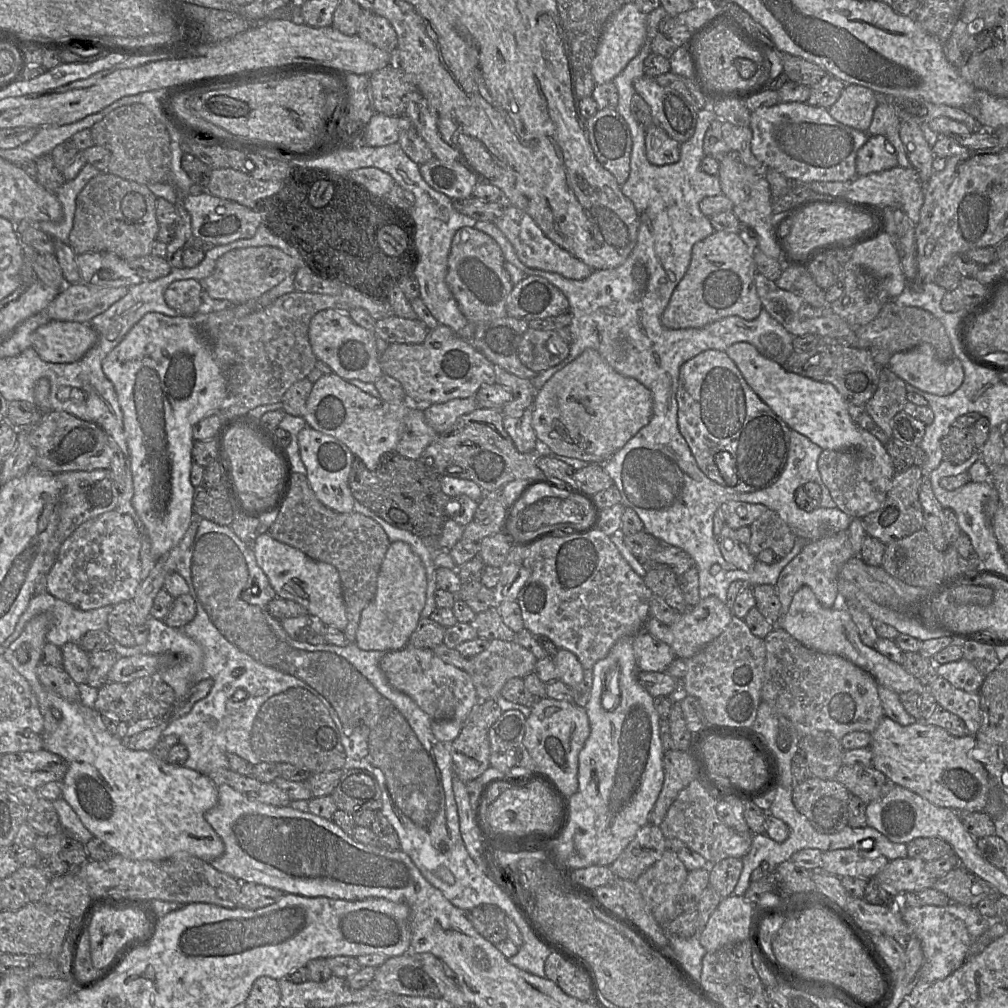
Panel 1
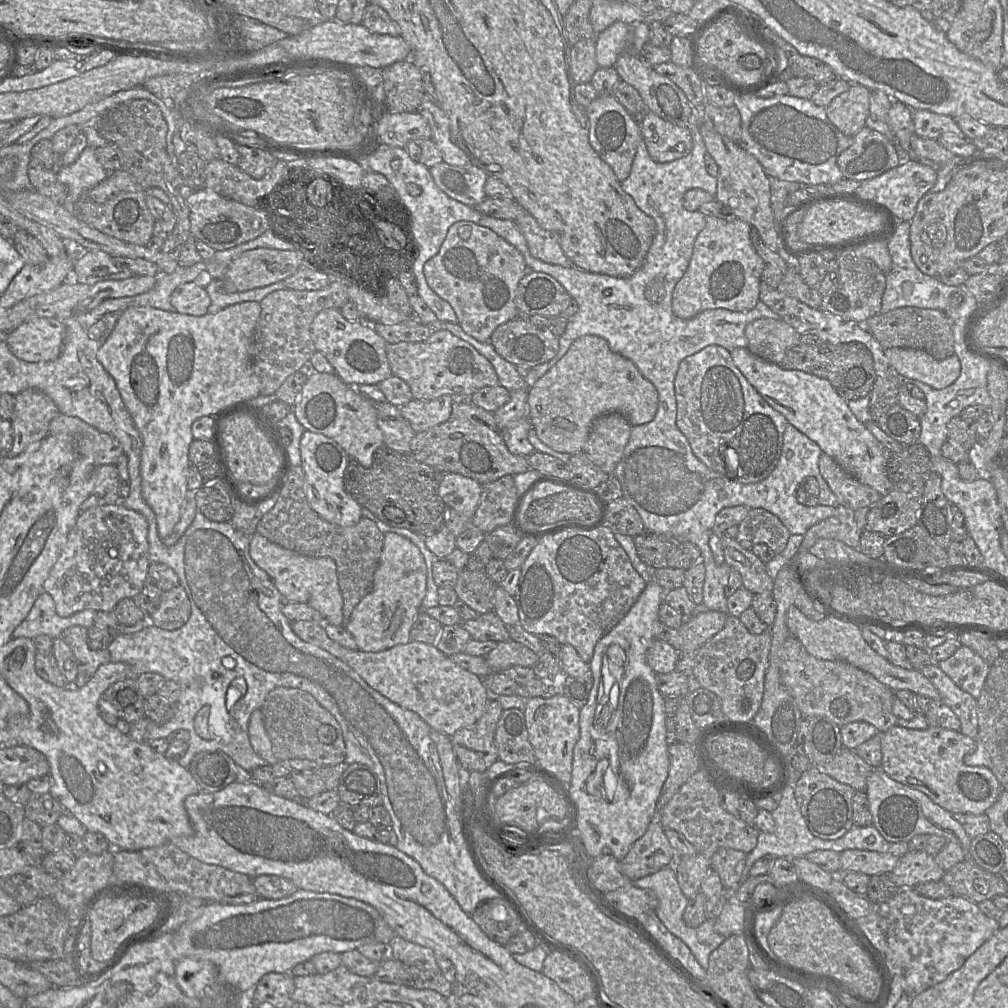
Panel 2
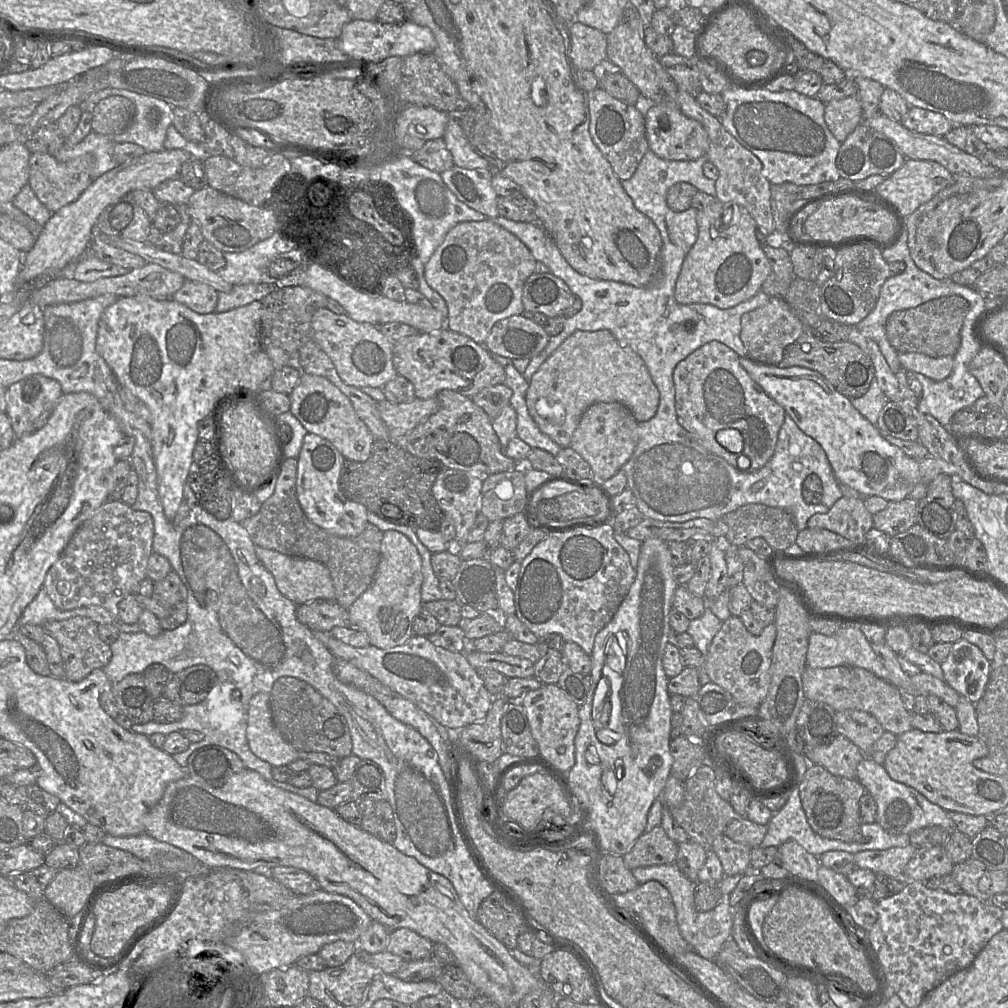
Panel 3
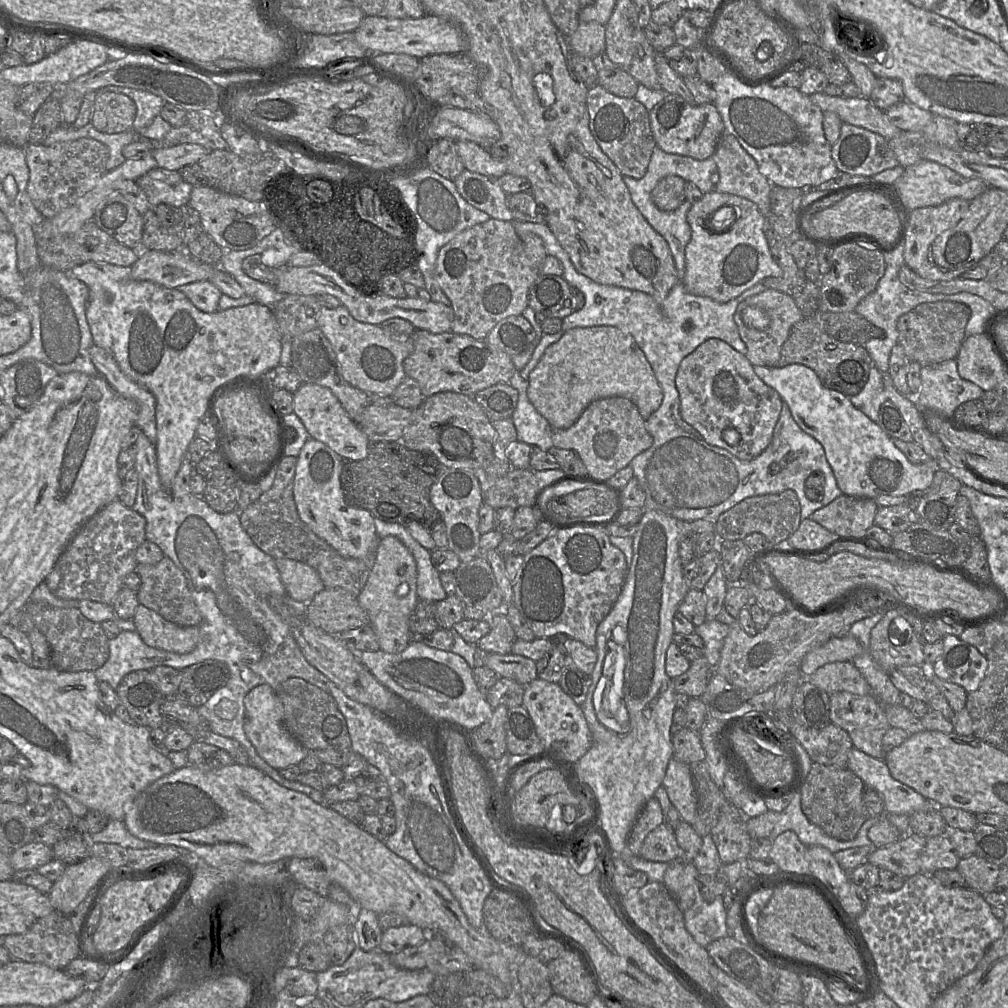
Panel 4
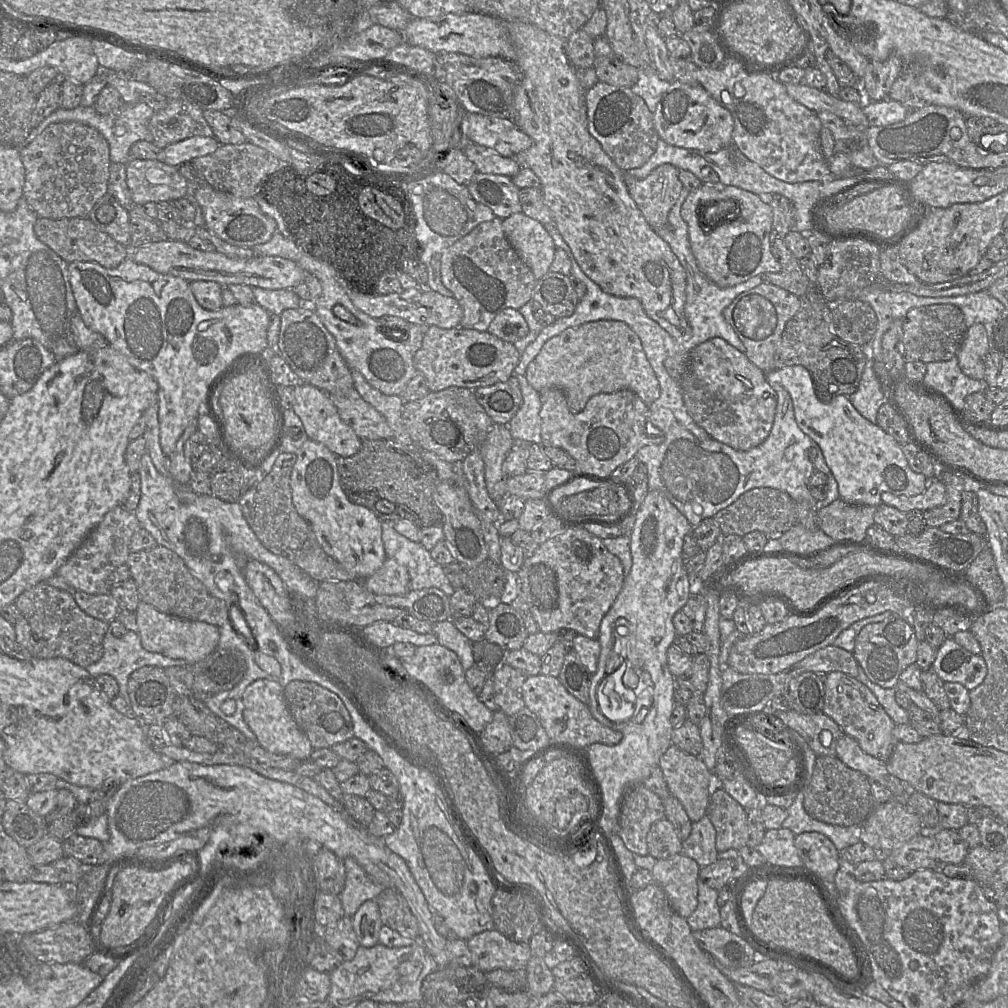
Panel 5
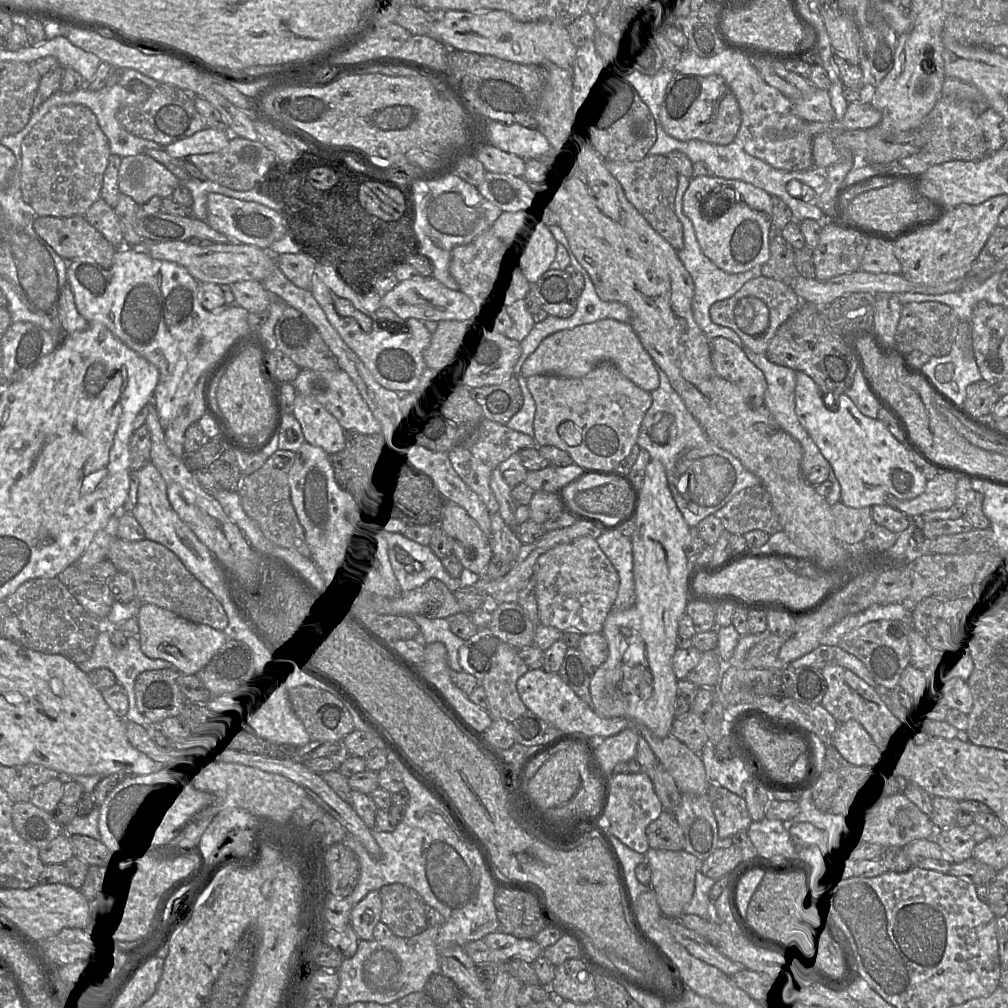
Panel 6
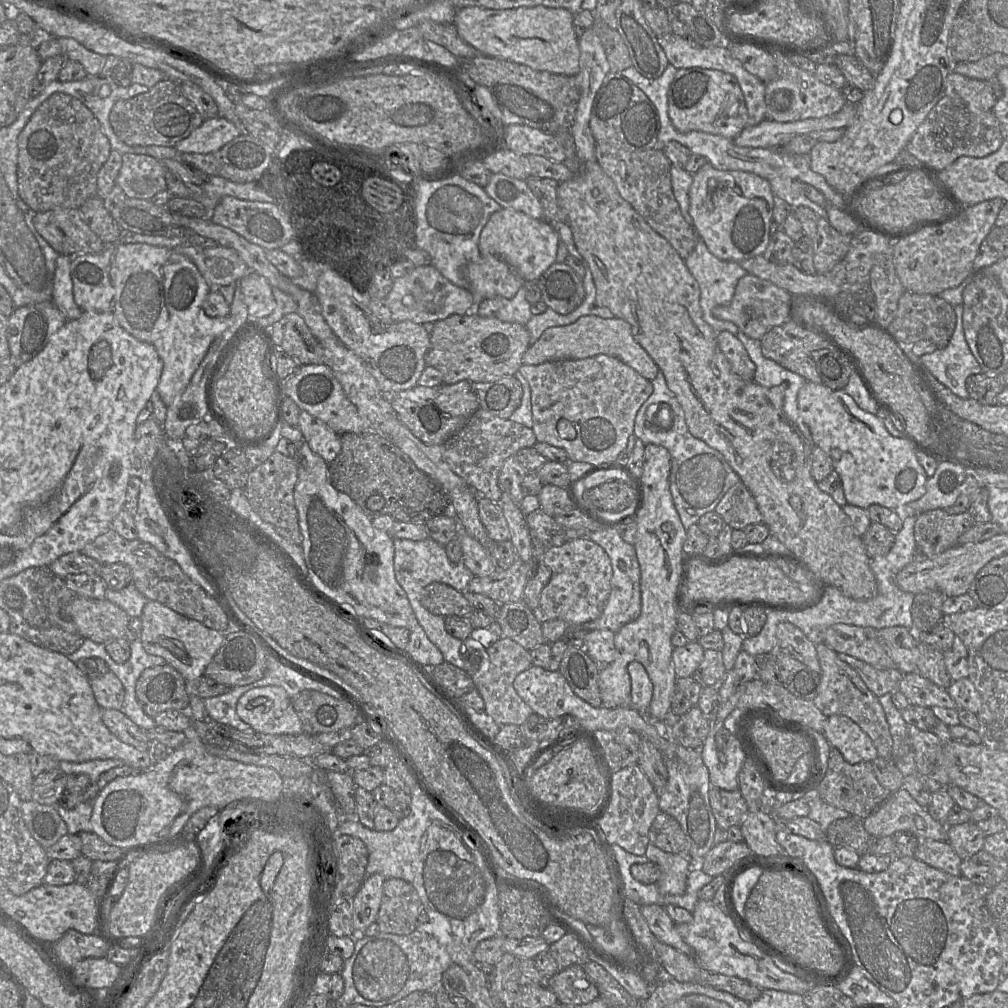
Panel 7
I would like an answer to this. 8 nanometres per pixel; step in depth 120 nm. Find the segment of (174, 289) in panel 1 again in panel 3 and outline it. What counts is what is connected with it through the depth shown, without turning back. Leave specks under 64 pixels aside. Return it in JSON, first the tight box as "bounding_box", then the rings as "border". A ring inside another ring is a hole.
{"bounding_box":[172,280,218,314],"border":[[[186,280],[172,299],[199,314],[215,312],[218,292],[207,284]]]}

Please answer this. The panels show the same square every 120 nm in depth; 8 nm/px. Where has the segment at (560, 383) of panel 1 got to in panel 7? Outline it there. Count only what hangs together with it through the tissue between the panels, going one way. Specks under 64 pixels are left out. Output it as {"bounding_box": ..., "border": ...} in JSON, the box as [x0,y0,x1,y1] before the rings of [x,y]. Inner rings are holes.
{"bounding_box":[522,316,659,381],"border":[[[582,316],[566,326],[547,328],[522,356],[522,364],[538,365],[544,362],[584,359],[600,354],[615,357],[633,368],[645,379],[652,381],[659,368],[648,353],[634,340],[631,326],[623,319]]]}

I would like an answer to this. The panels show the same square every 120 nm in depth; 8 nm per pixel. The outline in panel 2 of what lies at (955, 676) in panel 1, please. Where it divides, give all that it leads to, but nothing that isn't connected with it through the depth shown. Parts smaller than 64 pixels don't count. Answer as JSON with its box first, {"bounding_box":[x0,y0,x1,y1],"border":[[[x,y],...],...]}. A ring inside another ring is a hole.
{"bounding_box":[937,645,990,699],"border":[[[961,645],[952,656],[937,664],[959,688],[978,699],[990,665],[975,651]]]}

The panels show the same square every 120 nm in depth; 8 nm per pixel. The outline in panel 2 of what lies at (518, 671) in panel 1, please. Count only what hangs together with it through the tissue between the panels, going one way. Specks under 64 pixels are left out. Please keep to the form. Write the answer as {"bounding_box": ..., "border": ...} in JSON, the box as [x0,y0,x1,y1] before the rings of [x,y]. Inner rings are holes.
{"bounding_box":[484,640,539,673],"border":[[[508,640],[499,642],[484,657],[491,667],[491,673],[499,673],[515,665],[532,667],[538,660],[539,655],[518,642]]]}

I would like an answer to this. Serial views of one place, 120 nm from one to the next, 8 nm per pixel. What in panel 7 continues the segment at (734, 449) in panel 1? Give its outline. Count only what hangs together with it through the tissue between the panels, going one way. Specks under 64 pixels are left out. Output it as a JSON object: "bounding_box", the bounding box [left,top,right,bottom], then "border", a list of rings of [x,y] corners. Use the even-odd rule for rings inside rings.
{"bounding_box":[717,331,756,381],"border":[[[722,331],[717,333],[717,343],[732,371],[745,381],[753,381],[756,367],[740,340],[730,332]]]}

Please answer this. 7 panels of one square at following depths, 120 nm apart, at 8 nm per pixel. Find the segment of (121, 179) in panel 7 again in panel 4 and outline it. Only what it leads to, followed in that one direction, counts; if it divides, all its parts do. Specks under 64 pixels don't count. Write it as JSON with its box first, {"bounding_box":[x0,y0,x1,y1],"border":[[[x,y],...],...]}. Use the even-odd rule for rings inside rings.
{"bounding_box":[136,168,193,208],"border":[[[154,168],[136,180],[151,207],[160,203],[180,208],[189,203],[193,186],[185,182],[179,171]]]}

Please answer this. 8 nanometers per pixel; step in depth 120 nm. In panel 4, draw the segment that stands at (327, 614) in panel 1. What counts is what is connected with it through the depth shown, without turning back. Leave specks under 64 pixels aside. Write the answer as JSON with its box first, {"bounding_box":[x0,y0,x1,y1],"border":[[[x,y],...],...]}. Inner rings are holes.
{"bounding_box":[275,558,325,603],"border":[[[285,558],[275,559],[275,563],[286,593],[294,601],[308,603],[325,588],[319,574],[311,566]]]}

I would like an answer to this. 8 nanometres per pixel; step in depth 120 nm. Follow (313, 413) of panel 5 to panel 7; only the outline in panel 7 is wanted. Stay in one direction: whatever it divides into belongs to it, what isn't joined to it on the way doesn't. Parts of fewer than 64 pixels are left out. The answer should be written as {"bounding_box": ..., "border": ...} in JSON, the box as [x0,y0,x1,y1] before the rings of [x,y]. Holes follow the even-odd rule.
{"bounding_box":[298,410,341,463],"border":[[[300,410],[298,426],[303,438],[315,454],[327,463],[333,461],[341,451],[340,435],[323,421]]]}

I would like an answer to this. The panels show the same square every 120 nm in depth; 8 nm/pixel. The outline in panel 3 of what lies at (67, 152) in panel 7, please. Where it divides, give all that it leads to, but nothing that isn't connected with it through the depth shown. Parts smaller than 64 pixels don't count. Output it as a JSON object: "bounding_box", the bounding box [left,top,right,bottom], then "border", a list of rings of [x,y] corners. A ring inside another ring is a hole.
{"bounding_box":[28,152,94,213],"border":[[[35,152],[29,158],[28,184],[40,202],[55,213],[62,207],[74,202],[91,184],[91,170],[94,166],[94,156],[86,153],[68,162],[60,162],[54,156]]]}

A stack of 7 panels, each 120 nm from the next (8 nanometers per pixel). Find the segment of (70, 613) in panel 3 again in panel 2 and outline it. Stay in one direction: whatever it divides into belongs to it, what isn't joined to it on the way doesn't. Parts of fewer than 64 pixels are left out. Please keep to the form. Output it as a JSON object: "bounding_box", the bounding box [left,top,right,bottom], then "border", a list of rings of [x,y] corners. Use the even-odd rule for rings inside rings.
{"bounding_box":[12,592,95,639],"border":[[[42,592],[35,600],[26,618],[12,633],[12,639],[26,637],[34,639],[47,635],[51,639],[61,638],[63,631],[71,626],[82,626],[87,629],[94,626],[95,610],[82,610],[68,617],[60,617],[52,597]]]}

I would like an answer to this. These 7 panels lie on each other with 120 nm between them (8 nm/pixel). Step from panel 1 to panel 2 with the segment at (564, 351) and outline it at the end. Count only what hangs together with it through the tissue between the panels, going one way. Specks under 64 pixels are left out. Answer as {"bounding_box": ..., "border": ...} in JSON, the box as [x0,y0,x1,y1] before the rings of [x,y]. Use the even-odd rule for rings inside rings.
{"bounding_box":[489,317,559,367],"border":[[[516,317],[491,334],[489,343],[506,361],[534,367],[553,359],[559,349],[559,337],[546,326],[536,326],[526,317]]]}

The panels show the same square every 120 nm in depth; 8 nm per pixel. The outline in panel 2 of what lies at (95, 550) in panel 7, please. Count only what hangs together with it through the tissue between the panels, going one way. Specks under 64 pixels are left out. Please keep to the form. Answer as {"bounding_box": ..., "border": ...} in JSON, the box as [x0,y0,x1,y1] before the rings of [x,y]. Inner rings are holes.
{"bounding_box":[147,584,191,630],"border":[[[181,584],[162,593],[161,602],[155,612],[147,614],[153,625],[175,630],[183,626],[191,613],[190,600]]]}

